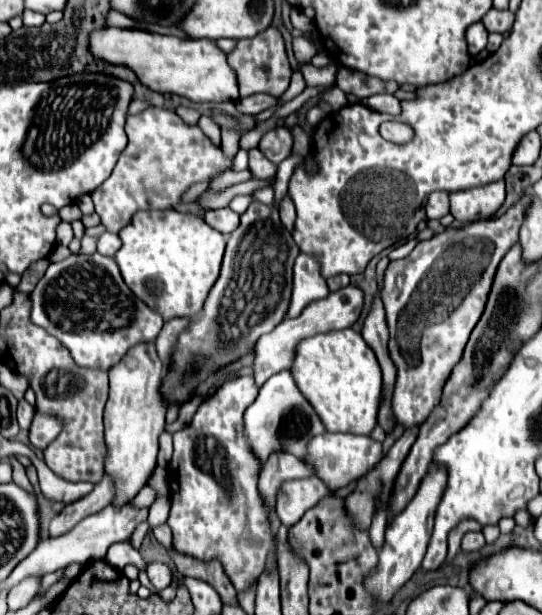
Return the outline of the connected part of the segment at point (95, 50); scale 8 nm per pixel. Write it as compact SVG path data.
M105 26L89 34L89 54L109 64L131 68L141 84L161 94L177 94L191 102L237 102L237 76L225 62L225 52L213 40L193 40L153 34L137 28Z

